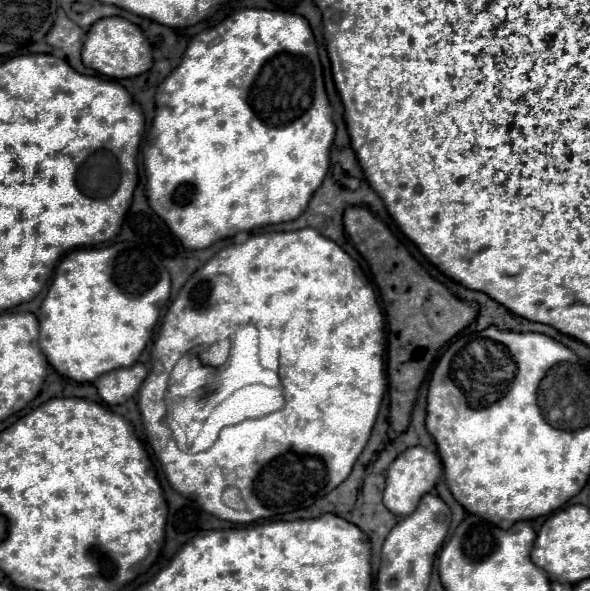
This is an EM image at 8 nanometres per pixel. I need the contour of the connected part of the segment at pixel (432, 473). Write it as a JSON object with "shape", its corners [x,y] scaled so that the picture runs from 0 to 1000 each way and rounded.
{"shape":[[[715,755],[692,758],[658,792],[658,812],[654,812],[654,826],[651,826],[651,856],[671,873],[698,870],[705,863],[705,853],[712,849],[712,843],[739,822],[746,802],[749,802],[749,785],[736,765],[729,765]]]}

